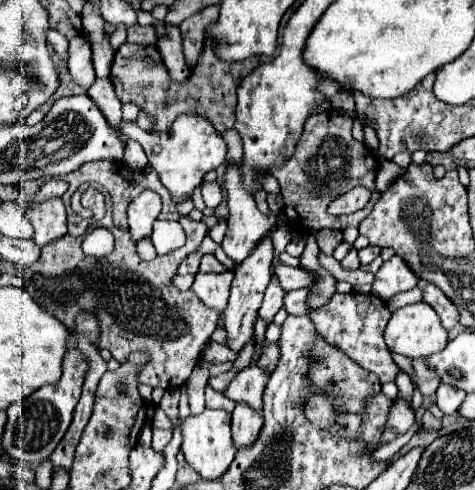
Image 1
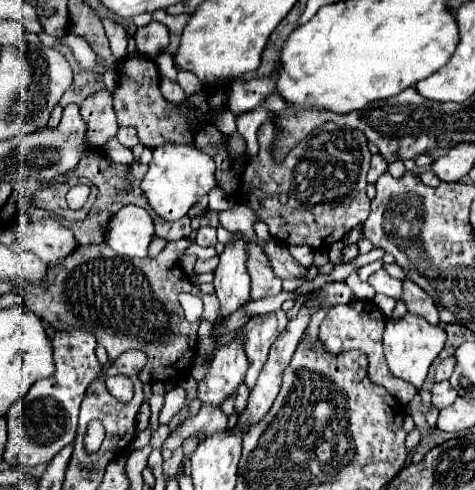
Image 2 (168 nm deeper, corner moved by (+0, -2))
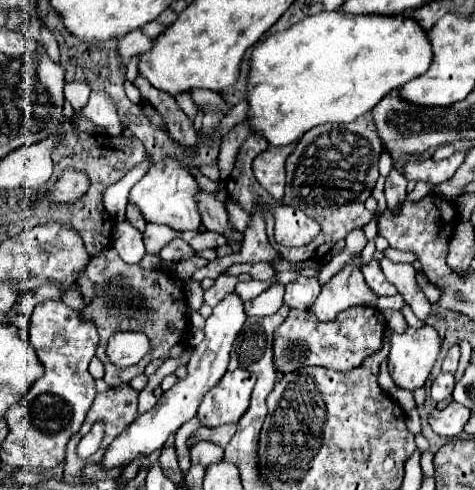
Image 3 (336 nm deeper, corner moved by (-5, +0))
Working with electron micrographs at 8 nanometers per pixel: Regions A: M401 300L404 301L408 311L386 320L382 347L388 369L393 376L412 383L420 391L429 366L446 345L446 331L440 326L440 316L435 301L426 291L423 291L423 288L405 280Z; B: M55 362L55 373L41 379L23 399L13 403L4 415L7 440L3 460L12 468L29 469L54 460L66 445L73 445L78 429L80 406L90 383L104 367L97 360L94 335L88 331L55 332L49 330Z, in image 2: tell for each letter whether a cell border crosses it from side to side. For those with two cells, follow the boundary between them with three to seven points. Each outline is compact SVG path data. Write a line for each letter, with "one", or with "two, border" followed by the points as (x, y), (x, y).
A: two, border (408, 311), (416, 315), (422, 315), (432, 324), (439, 325)
B: one

